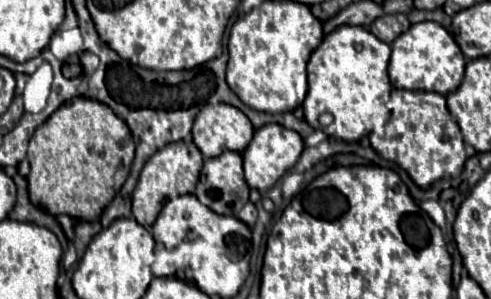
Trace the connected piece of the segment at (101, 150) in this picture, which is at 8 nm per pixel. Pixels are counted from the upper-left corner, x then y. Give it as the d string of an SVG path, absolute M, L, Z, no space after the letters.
M72 97L64 105L60 105L32 135L28 147L28 161L30 161L30 175L28 175L28 191L30 201L44 209L50 215L70 215L82 221L98 221L104 207L114 199L114 195L122 189L130 165L134 159L134 139L124 119L120 119L108 105L86 99L86 97Z

